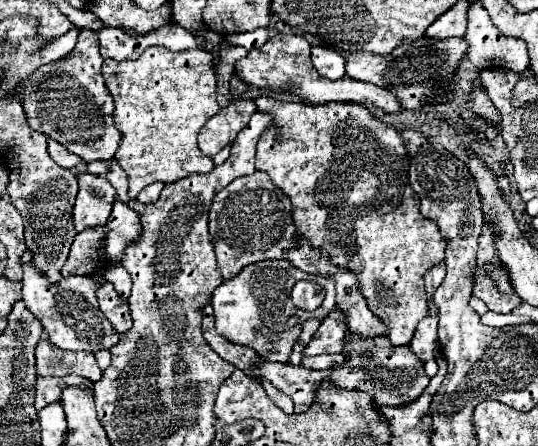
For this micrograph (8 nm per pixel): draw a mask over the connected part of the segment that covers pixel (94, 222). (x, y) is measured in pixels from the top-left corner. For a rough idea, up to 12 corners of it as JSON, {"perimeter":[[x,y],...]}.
{"perimeter":[[80,172],[74,226],[106,224],[116,192],[106,178]]}

